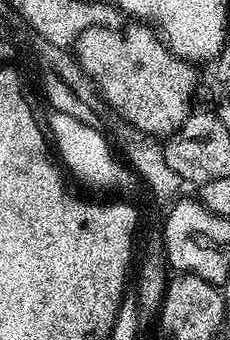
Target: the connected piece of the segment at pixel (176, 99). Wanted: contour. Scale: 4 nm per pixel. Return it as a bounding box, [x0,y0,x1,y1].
[74,25,196,137]

